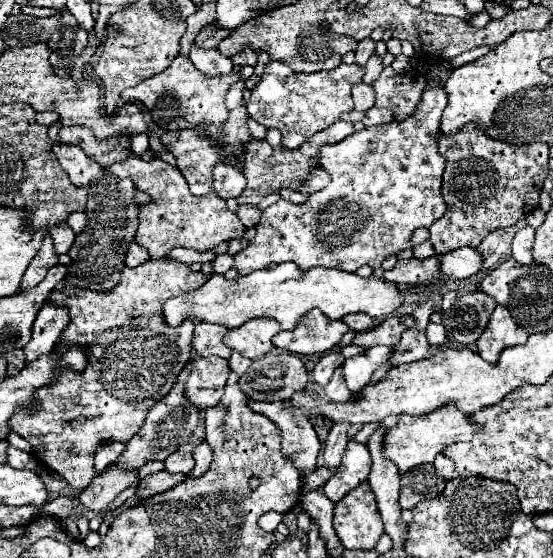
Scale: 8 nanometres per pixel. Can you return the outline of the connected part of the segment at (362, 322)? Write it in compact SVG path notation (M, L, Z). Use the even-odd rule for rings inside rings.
M360 313L346 315L346 317L342 317L342 321L344 321L352 331L366 331L366 329L372 327L372 317L360 315Z

